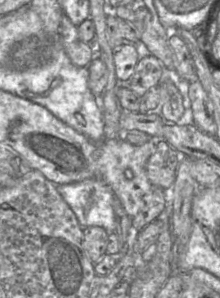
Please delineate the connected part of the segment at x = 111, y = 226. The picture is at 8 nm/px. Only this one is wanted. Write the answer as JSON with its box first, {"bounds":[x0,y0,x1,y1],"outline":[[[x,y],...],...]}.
{"bounds":[57,179,115,234],"outline":[[[85,179],[57,185],[57,191],[83,228],[98,226],[109,234],[115,231],[114,193],[103,181]]]}

